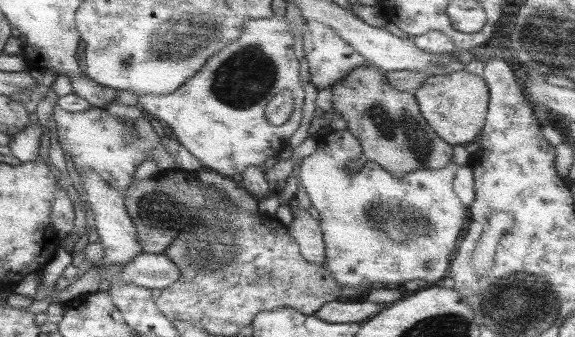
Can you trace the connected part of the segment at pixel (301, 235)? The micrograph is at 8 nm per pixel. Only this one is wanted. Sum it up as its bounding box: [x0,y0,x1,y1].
[287,198,325,265]

